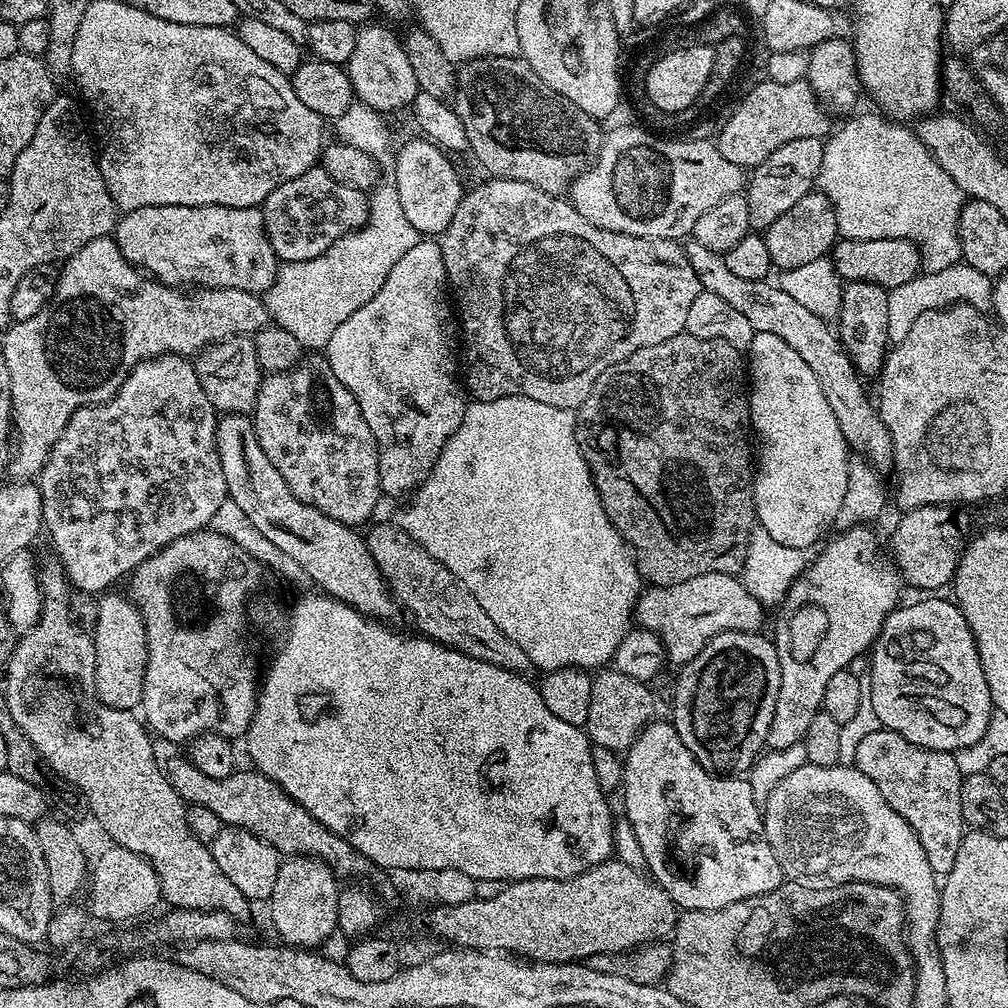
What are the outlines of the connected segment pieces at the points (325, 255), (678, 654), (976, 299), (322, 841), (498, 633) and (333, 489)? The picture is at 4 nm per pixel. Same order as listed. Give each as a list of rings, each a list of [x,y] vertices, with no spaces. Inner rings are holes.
[[[395,183],[377,184],[368,196],[368,221],[359,230],[338,238],[338,242],[318,254],[318,258],[281,263],[277,267],[276,280],[262,296],[269,317],[282,330],[290,330],[290,334],[298,338],[301,349],[327,349],[334,330],[382,290],[386,274],[390,274],[398,258],[421,238],[420,232],[410,226],[402,202],[398,202]]]
[[[698,574],[698,578],[686,578],[686,582],[667,586],[648,586],[641,591],[640,600],[636,603],[634,620],[639,627],[650,630],[664,645],[664,655],[676,666],[688,664],[699,654],[704,645],[709,644],[718,634],[723,632],[755,632],[761,631],[760,623],[764,620],[765,605],[750,594],[739,575],[730,574]]]
[[[963,262],[936,272],[922,272],[919,276],[889,291],[887,302],[887,330],[891,343],[906,338],[907,331],[914,326],[920,314],[952,304],[965,303],[986,312],[991,309],[993,279],[980,270]]]
[[[184,754],[172,756],[168,761],[165,759],[162,767],[164,777],[170,782],[170,786],[174,786],[174,790],[178,790],[178,794],[184,799],[185,805],[201,804],[208,807],[214,814],[218,814],[221,825],[229,828],[245,828],[247,832],[253,832],[255,836],[262,838],[270,846],[274,846],[277,852],[285,857],[313,856],[315,860],[321,860],[322,863],[333,869],[337,877],[340,878],[364,876],[368,871],[373,871],[372,861],[368,860],[358,850],[354,850],[354,846],[350,846],[350,842],[346,842],[346,838],[326,830],[326,826],[322,826],[322,822],[314,819],[302,806],[298,806],[298,802],[294,802],[294,798],[287,796],[273,780],[266,778],[261,772],[237,770],[231,772],[226,778],[210,778],[210,774],[202,774],[202,770],[198,770],[198,766],[190,763],[187,755]]]
[[[395,523],[375,524],[366,532],[370,554],[399,607],[412,615],[419,633],[438,644],[456,648],[470,658],[478,658],[478,662],[490,662],[490,666],[510,670],[519,676],[527,677],[528,671],[533,671],[534,665],[530,658],[526,658],[526,650],[522,650],[518,642],[510,642],[510,638],[506,638],[506,634],[494,626],[490,614],[482,610],[482,602],[478,602],[474,593],[457,576],[450,574],[442,562],[425,552],[416,540],[409,538]]]
[[[308,354],[289,372],[265,375],[260,381],[256,407],[250,415],[262,450],[266,450],[270,462],[278,466],[278,474],[286,478],[286,486],[294,490],[294,498],[322,510],[322,514],[343,524],[361,526],[373,519],[371,516],[382,501],[378,478],[378,446],[354,394],[350,394],[350,390],[338,382],[338,374],[330,370],[327,358],[320,354]]]

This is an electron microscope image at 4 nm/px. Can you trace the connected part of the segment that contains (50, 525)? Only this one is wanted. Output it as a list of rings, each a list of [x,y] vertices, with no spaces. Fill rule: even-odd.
[[[169,354],[149,356],[141,364],[136,364],[134,370],[130,370],[126,382],[122,382],[122,386],[112,395],[111,400],[80,408],[72,415],[70,422],[66,422],[62,434],[58,434],[50,450],[44,469],[38,474],[38,483],[42,494],[43,531],[46,536],[48,532],[49,538],[52,539],[52,548],[56,551],[55,559],[75,587],[77,584],[84,592],[107,593],[111,589],[108,587],[115,580],[123,581],[142,561],[150,558],[155,552],[161,552],[170,542],[191,532],[207,529],[211,525],[218,506],[222,506],[222,502],[228,499],[226,478],[222,475],[222,462],[218,458],[217,419],[216,408],[210,402],[210,398],[206,398],[206,390],[202,390],[202,382],[198,382],[195,363],[183,356]]]

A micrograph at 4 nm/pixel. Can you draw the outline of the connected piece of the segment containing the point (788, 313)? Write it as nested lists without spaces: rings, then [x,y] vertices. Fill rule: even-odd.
[[[689,239],[683,249],[688,261],[694,266],[694,274],[698,274],[698,282],[703,291],[718,294],[718,298],[730,302],[730,306],[734,306],[734,310],[741,312],[750,322],[753,333],[774,334],[774,338],[782,338],[782,342],[794,346],[794,351],[802,357],[802,362],[806,362],[806,366],[814,370],[814,378],[818,378],[822,395],[826,402],[830,402],[834,418],[838,418],[838,430],[842,430],[849,449],[853,453],[863,454],[877,471],[889,471],[894,466],[890,430],[886,430],[877,405],[873,401],[871,404],[864,394],[864,388],[860,385],[861,379],[833,325],[831,328],[828,325],[831,323],[825,317],[814,314],[814,310],[806,310],[806,306],[790,298],[790,294],[786,294],[786,290],[782,290],[779,283],[737,278],[726,267],[723,255],[702,246],[702,242]]]

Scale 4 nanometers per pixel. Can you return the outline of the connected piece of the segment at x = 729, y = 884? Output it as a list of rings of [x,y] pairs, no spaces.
[[[653,719],[638,734],[638,738],[630,747],[624,760],[624,812],[623,815],[634,826],[634,838],[638,838],[638,846],[642,846],[642,854],[646,854],[648,863],[647,871],[651,879],[655,880],[660,887],[666,890],[677,909],[697,912],[698,910],[718,910],[722,906],[730,906],[730,902],[742,902],[742,898],[754,898],[758,894],[766,894],[774,890],[778,885],[785,883],[784,871],[780,869],[778,858],[774,858],[774,850],[770,850],[770,842],[764,833],[764,817],[761,805],[756,803],[752,787],[744,778],[725,778],[715,772],[707,772],[701,764],[696,761],[694,754],[686,750],[686,742],[678,738],[678,730],[672,725],[671,719]]]

